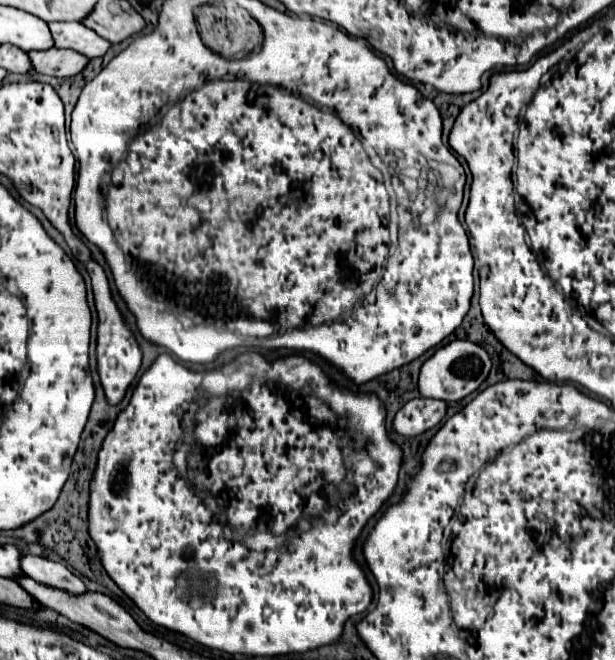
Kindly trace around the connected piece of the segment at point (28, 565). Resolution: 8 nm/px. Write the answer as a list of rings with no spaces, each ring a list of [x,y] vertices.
[[[21,556],[21,566],[25,568],[25,574],[29,578],[33,578],[37,584],[43,586],[51,586],[51,588],[59,588],[65,590],[73,596],[81,596],[87,592],[85,584],[67,570],[67,566],[47,560],[43,556]]]

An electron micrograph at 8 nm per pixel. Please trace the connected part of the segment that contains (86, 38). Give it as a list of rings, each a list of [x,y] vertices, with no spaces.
[[[81,22],[73,24],[49,24],[49,30],[55,38],[57,48],[71,48],[87,58],[105,56],[109,50],[109,42],[101,38],[97,32],[87,28]]]

